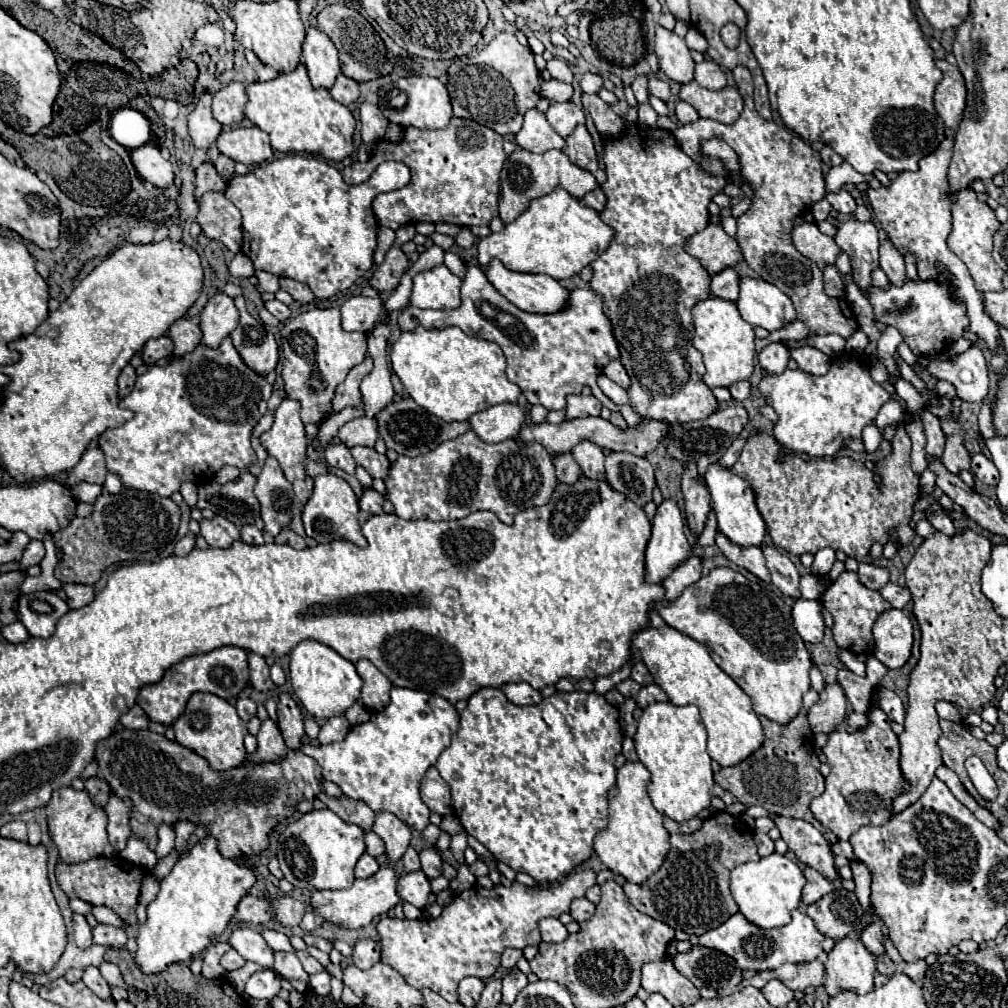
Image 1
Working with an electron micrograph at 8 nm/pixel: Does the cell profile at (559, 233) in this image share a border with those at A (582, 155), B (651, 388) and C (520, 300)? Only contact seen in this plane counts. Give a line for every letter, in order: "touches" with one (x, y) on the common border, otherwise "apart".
A: apart
B: touches (612, 238)
C: touches (518, 270)

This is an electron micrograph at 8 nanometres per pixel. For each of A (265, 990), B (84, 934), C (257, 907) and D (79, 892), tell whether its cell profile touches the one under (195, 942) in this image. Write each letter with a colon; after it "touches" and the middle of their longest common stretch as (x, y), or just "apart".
A: apart
B: apart
C: touches (238, 904)
D: touches (171, 869)

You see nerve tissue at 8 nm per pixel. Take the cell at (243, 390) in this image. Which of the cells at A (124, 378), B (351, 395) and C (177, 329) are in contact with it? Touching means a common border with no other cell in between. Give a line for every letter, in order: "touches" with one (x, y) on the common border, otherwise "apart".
A: touches (132, 389)
B: apart
C: touches (188, 352)

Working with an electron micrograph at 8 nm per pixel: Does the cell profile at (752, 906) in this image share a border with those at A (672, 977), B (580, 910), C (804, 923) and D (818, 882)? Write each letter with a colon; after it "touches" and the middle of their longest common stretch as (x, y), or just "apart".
A: apart
B: apart
C: touches (768, 928)
D: touches (803, 887)

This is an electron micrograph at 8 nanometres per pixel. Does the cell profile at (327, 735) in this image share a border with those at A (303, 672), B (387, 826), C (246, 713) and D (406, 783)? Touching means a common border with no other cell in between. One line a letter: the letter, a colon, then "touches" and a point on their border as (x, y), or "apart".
A: touches (332, 716)
B: apart
C: apart
D: touches (337, 741)

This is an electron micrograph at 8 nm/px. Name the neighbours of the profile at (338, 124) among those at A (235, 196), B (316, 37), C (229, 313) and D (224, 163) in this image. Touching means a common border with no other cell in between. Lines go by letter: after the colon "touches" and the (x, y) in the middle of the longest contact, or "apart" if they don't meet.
A: touches (308, 154)
B: touches (310, 80)
C: apart
D: apart

